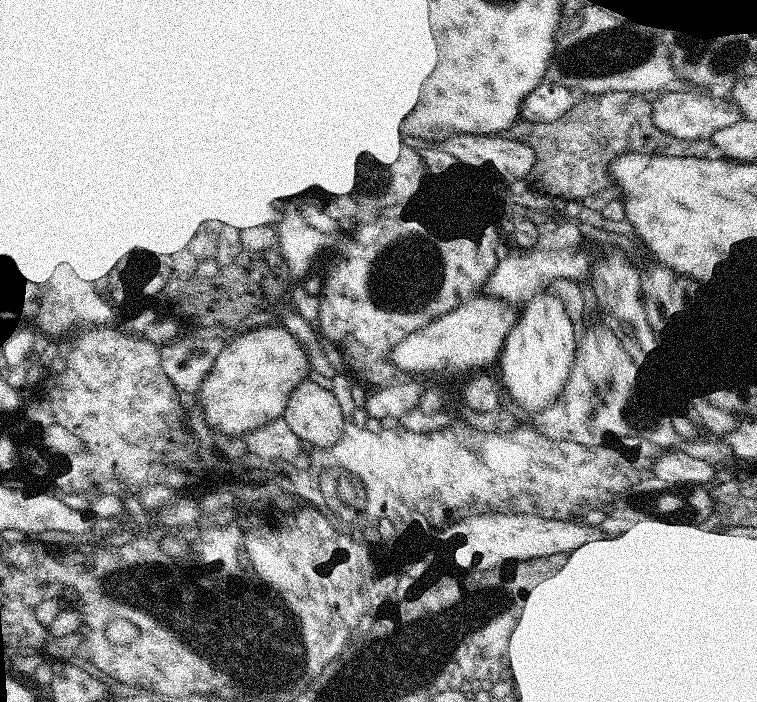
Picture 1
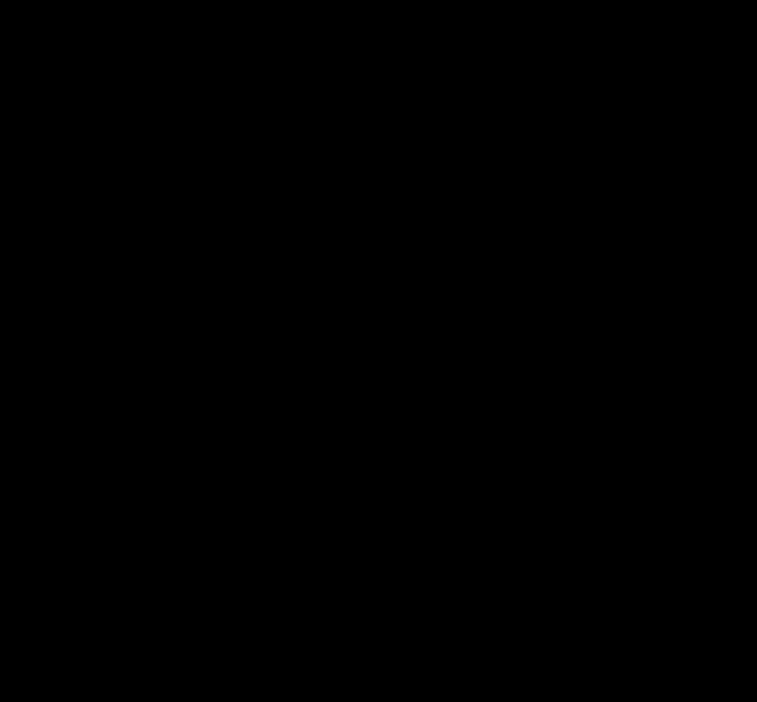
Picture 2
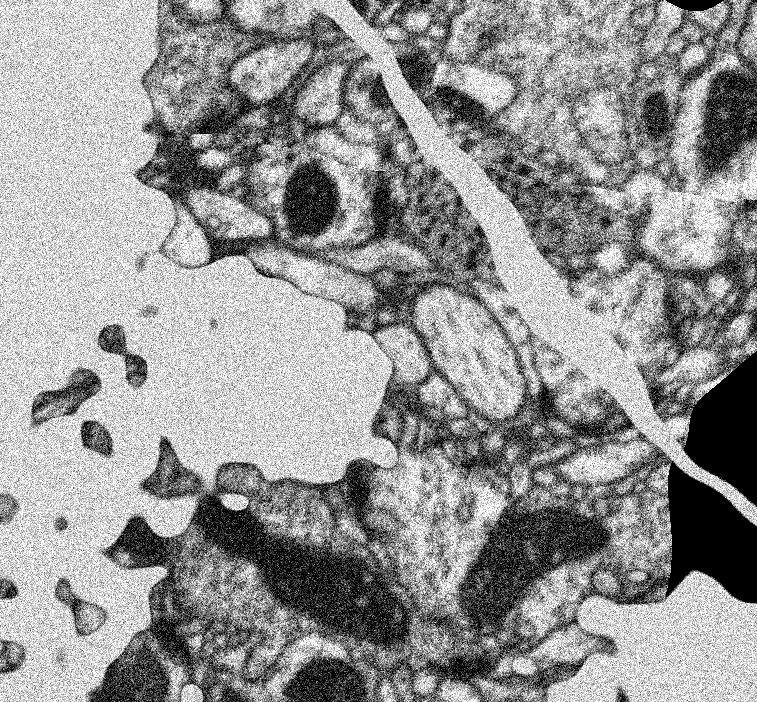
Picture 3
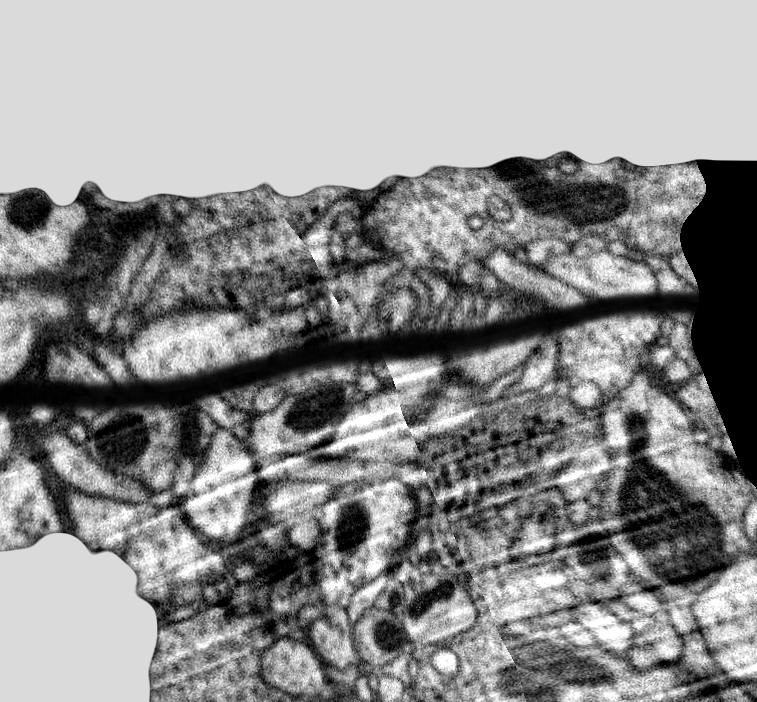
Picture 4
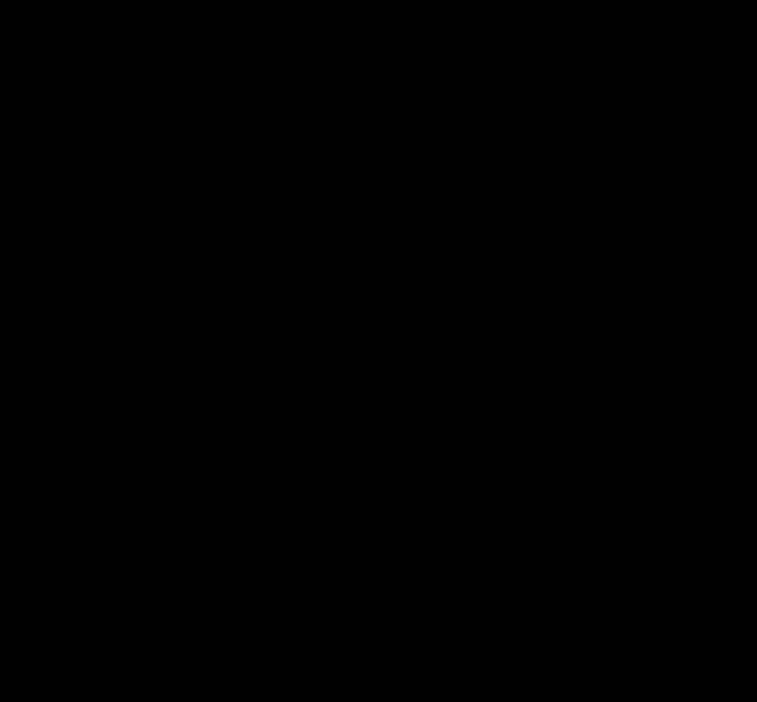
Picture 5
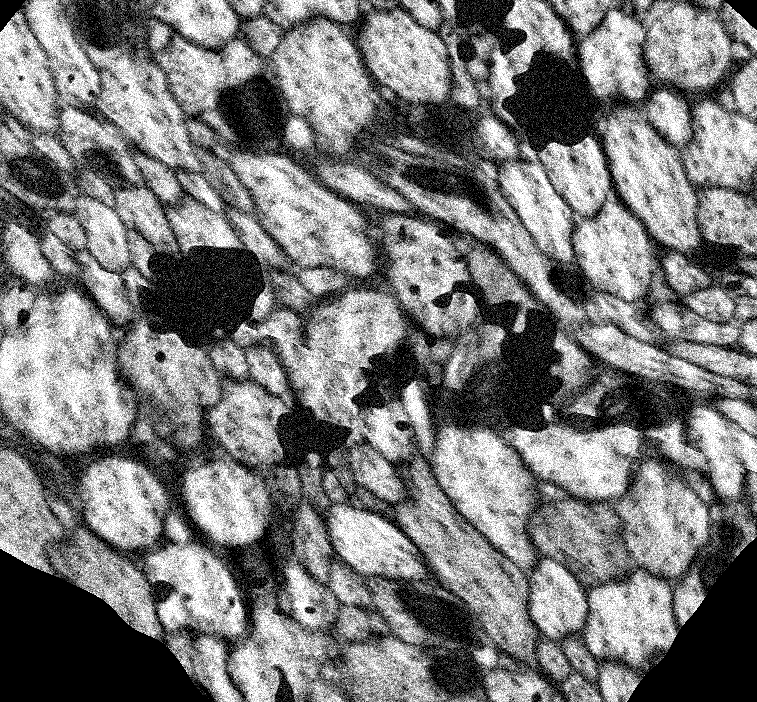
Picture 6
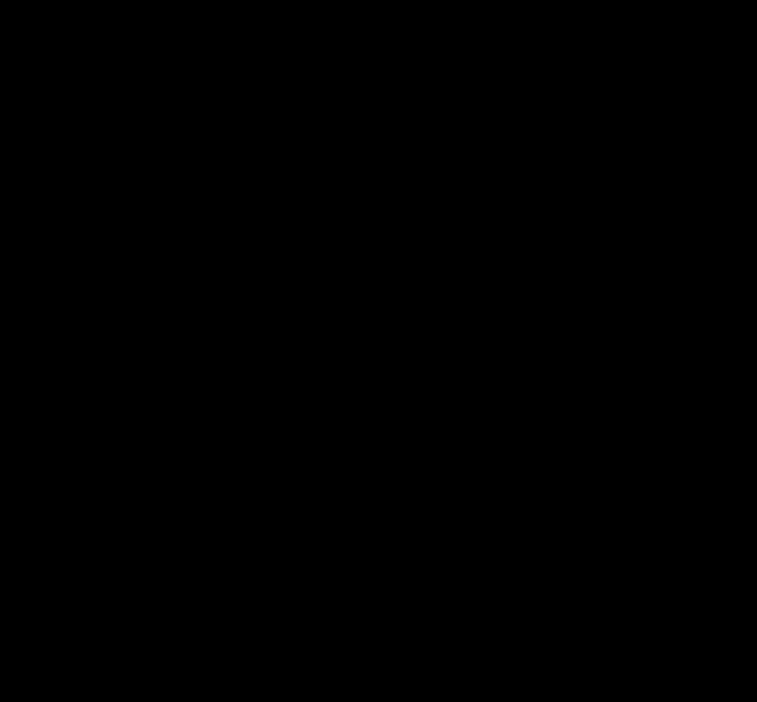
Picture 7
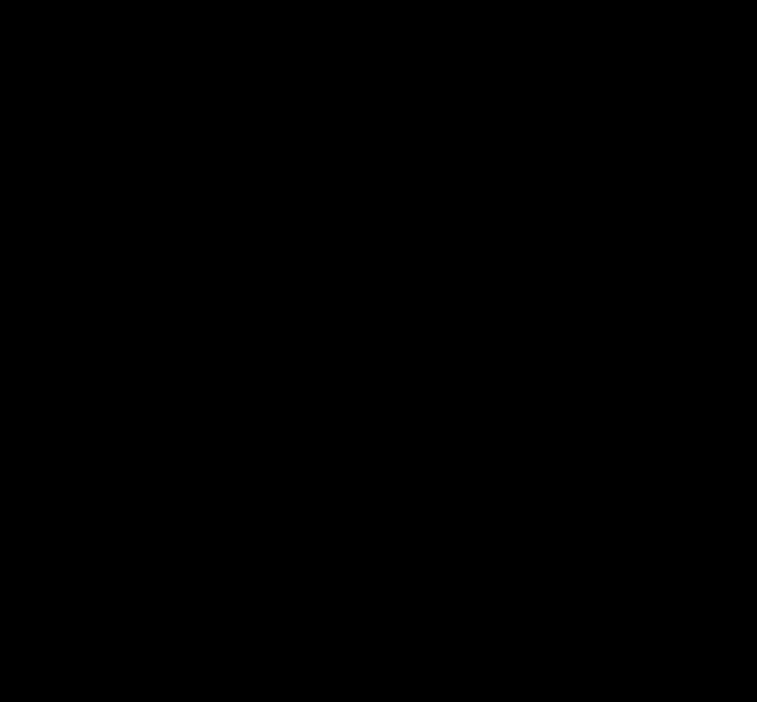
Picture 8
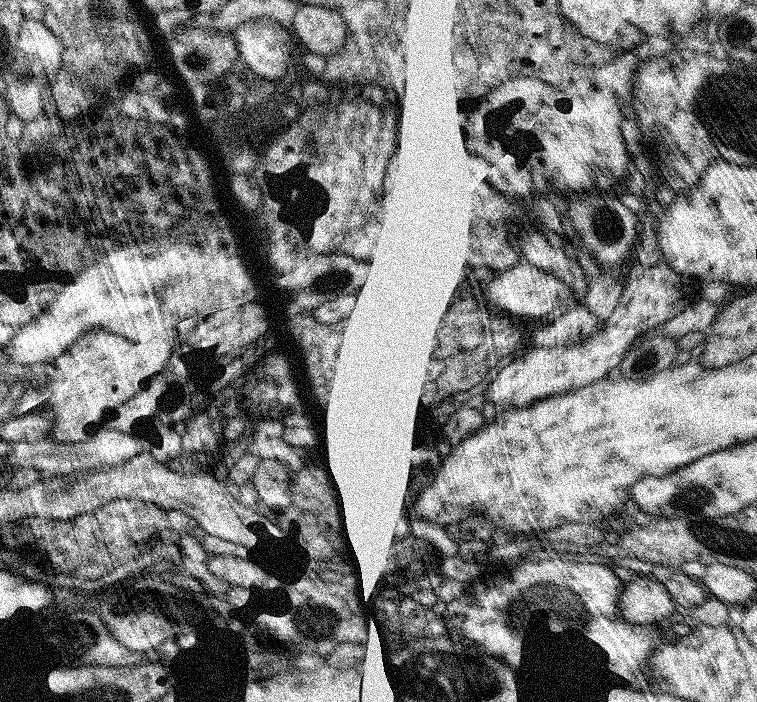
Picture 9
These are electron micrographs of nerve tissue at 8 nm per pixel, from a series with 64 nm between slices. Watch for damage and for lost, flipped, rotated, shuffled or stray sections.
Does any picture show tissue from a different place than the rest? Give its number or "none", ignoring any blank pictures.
6

